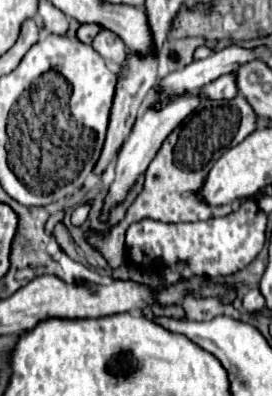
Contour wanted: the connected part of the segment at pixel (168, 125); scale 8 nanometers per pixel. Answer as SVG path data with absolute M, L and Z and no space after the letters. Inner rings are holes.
M185 92L185 94L175 94L175 96L171 96L161 108L149 106L149 108L145 110L145 114L143 114L139 120L135 120L133 130L131 130L129 138L125 140L125 144L123 144L123 148L121 148L121 154L119 154L119 160L117 160L117 170L115 170L117 176L115 176L111 188L109 188L107 198L105 198L105 208L103 208L101 220L107 220L109 210L111 210L117 202L121 202L121 200L125 198L127 190L129 190L131 184L137 180L137 176L147 170L151 158L155 158L155 154L157 154L159 146L163 144L163 140L171 134L171 130L175 130L175 128L183 122L185 116L189 116L189 114L199 106L201 100L203 100L203 98L201 98L199 94L187 94L187 92Z

